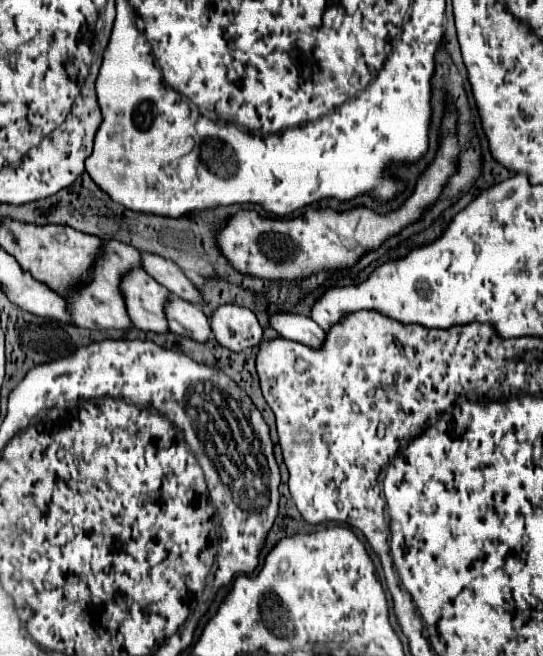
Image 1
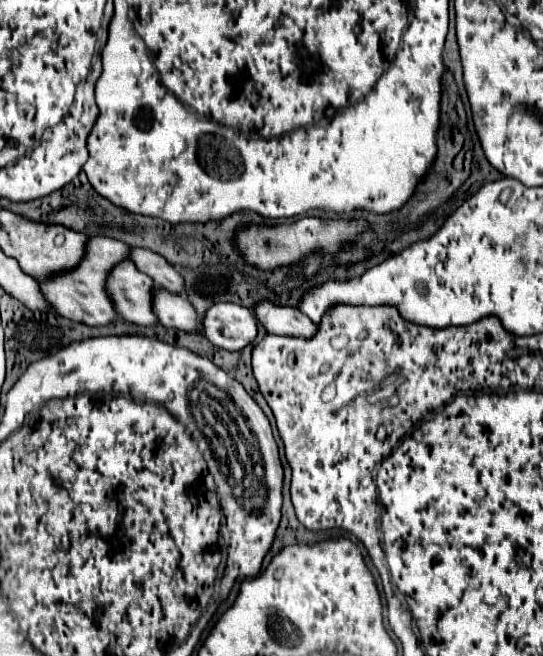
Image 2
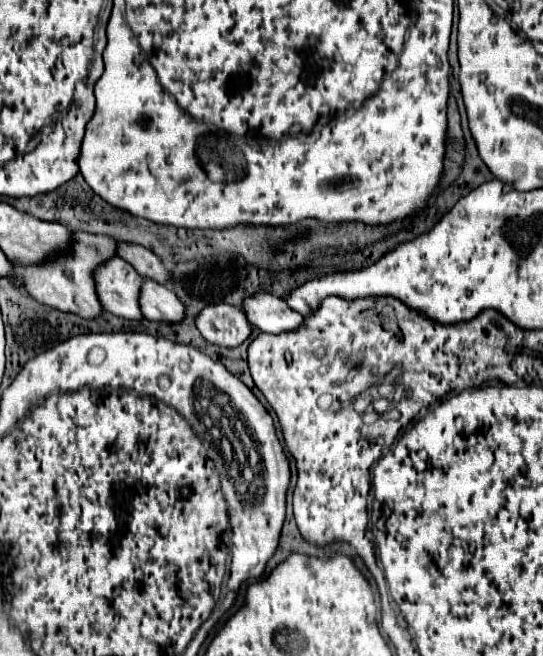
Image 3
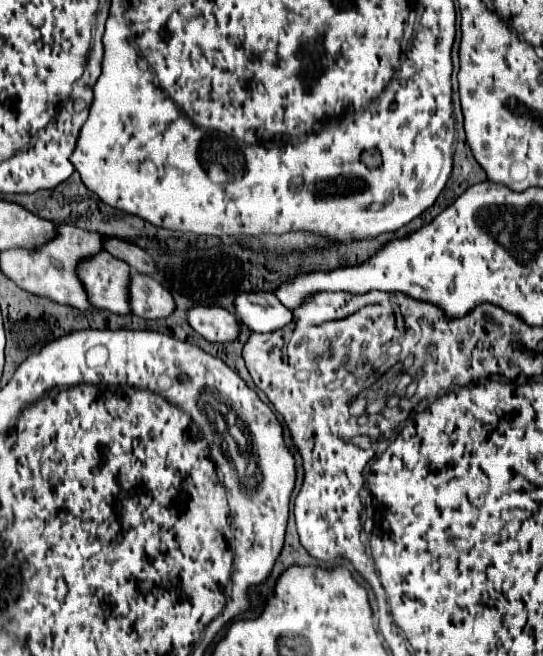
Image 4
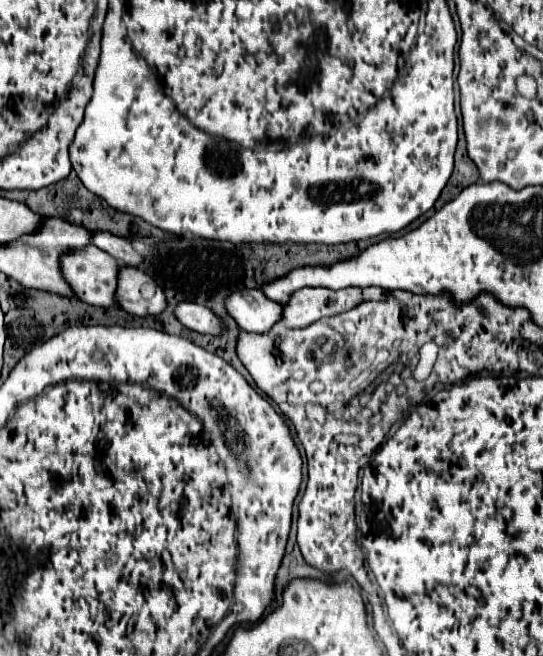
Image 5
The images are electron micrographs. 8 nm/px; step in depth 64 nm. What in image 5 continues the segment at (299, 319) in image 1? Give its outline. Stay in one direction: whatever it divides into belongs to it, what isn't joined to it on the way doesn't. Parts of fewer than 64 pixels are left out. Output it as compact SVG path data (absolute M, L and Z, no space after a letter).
M236 290L224 300L224 306L228 316L232 316L246 332L268 332L282 316L282 306L278 302L270 302L260 290Z

